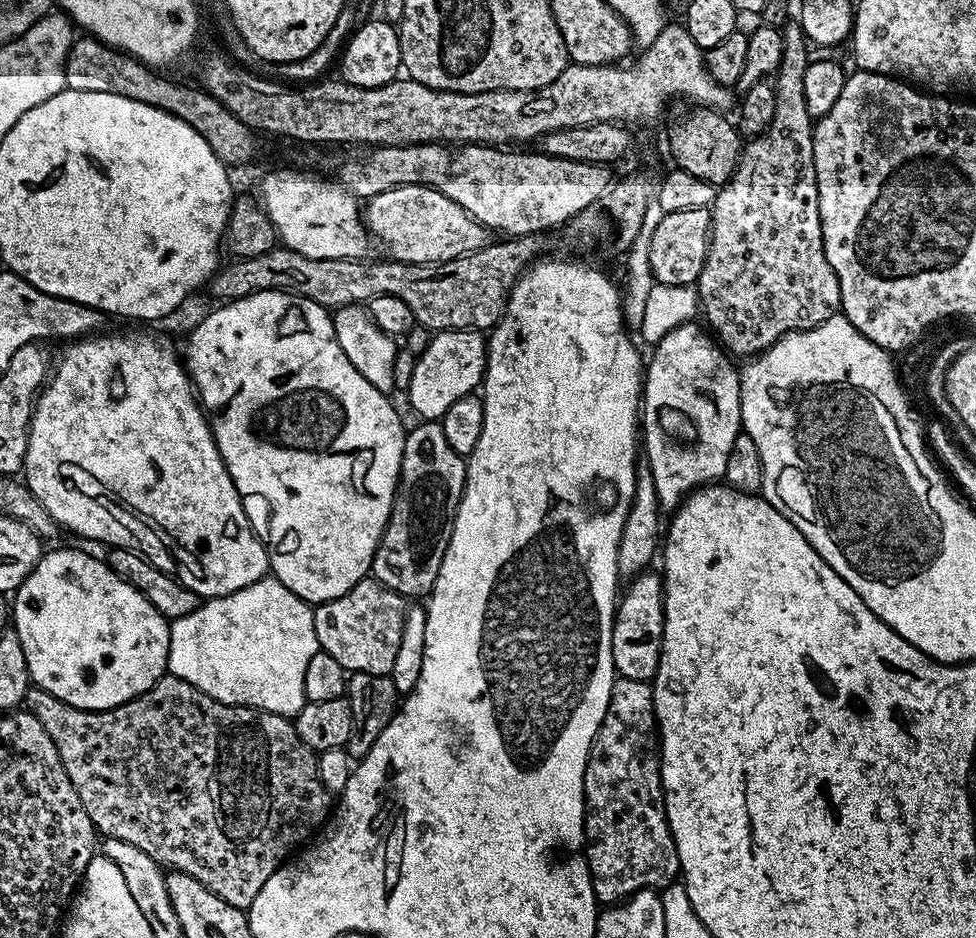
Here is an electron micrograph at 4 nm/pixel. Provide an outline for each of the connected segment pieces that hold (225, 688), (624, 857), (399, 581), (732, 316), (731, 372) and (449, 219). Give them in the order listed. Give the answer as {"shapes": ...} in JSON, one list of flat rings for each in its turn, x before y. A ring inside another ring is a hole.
{"shapes":[[[271,574,265,576,263,580,246,586,242,590,234,590,225,596,213,596,205,599,193,612,186,614,186,618,178,618,171,621,168,672,171,675,182,678,186,682,190,682,190,686,194,686,198,690,210,694,210,698,214,698,223,704,245,704,247,708,261,708,264,712,273,712,279,716,295,717,296,713,300,712,302,706,306,703,304,698,306,665,310,662,310,658,314,658,314,654,318,650,316,631,314,630,314,618,312,617,313,611,313,605,309,604,307,600,298,598,298,594,286,590,286,586,282,586,282,582]],[[617,675,616,680,612,684,610,702,606,706,606,714,602,718,602,726,598,726,598,734,594,738,592,749,586,762,586,774,584,775,584,857,588,859,588,869,592,875,592,889,596,895,596,903,600,906,618,904,643,888,663,890,668,885,677,883,678,877,681,875,678,850,668,825,668,816,664,812,664,787,660,777,660,738,656,723,652,686,649,681]],[[426,420,417,425,417,428,409,427,404,438,398,485,399,507,394,512,395,523,412,529,402,529,400,536,385,534,376,548,371,566,371,571,378,574,387,588,394,589,405,598,424,598,431,593,450,542,466,478,465,457,459,456,454,446,446,442,443,423]],[[789,22,782,31,782,62,774,77,774,122,770,122,762,135,751,137,743,145,734,174,717,191,710,209,712,229,706,262,694,285,702,316,708,319,707,327,733,357,755,358,781,340,787,332,816,328,840,312,838,278,830,262,826,262,826,250,822,242,812,141,814,118,806,106,810,41,799,23]],[[689,322,670,330,646,360,642,452,648,455,646,466,652,472,654,490,664,510,679,508,688,493,719,481,726,470,726,458,730,458,730,446,742,432,737,365,731,364,729,353,698,325]],[[426,184,399,185,382,194,367,197,362,208,363,224,373,241,381,240,389,257,407,264,437,264,462,258,490,243,490,232,458,203]]]}

